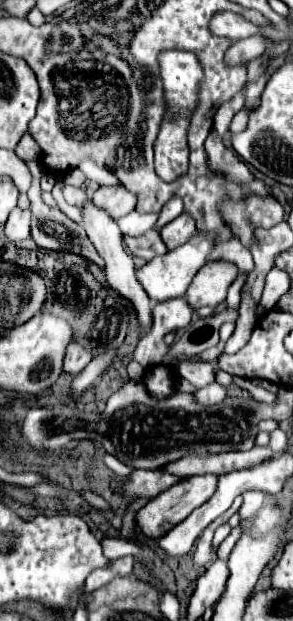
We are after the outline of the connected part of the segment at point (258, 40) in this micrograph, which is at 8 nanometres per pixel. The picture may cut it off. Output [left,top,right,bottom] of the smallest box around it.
[224,37,268,65]

